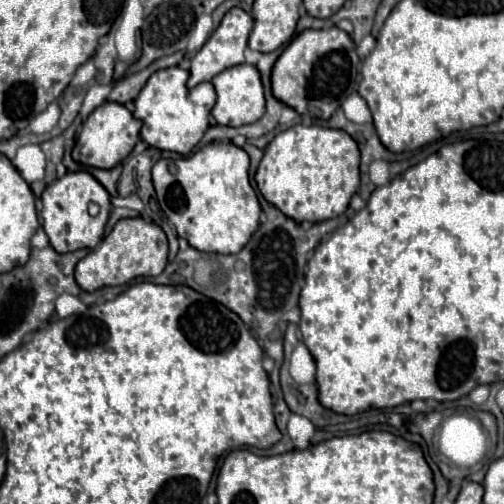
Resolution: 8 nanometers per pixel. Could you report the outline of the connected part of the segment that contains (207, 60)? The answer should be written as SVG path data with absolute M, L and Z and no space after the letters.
M231 8L225 18L221 20L219 28L211 34L211 38L203 44L203 48L193 56L191 60L191 76L187 80L187 88L195 88L197 84L201 82L209 82L215 74L231 68L231 66L237 66L237 64L243 64L245 58L243 58L243 52L247 48L247 38L249 38L249 32L253 28L253 18L243 12L241 8Z

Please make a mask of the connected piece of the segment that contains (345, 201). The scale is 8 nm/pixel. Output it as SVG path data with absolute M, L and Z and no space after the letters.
M295 124L265 148L255 172L263 198L295 222L323 222L341 216L359 188L359 148L343 130Z

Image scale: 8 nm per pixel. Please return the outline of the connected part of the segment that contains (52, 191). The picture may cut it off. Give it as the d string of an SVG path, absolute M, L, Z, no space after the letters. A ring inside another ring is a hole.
M67 172L63 178L49 184L43 192L43 230L57 254L69 254L79 248L95 248L103 238L103 228L107 224L111 210L107 190L89 172ZM89 202L97 202L101 212L97 218L89 216Z

